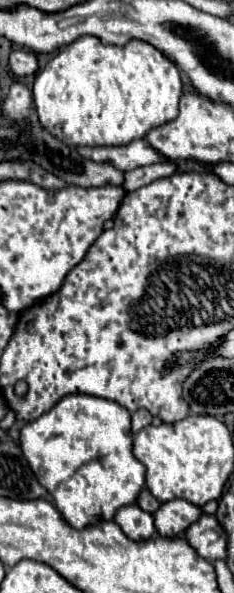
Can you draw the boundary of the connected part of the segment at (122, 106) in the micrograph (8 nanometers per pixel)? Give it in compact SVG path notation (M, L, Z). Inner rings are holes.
M85 35L63 47L43 71L37 73L33 85L33 101L39 123L65 145L127 145L141 139L149 129L177 117L179 97L183 93L179 67L165 53L147 41L131 39L127 45L105 45L93 35Z

